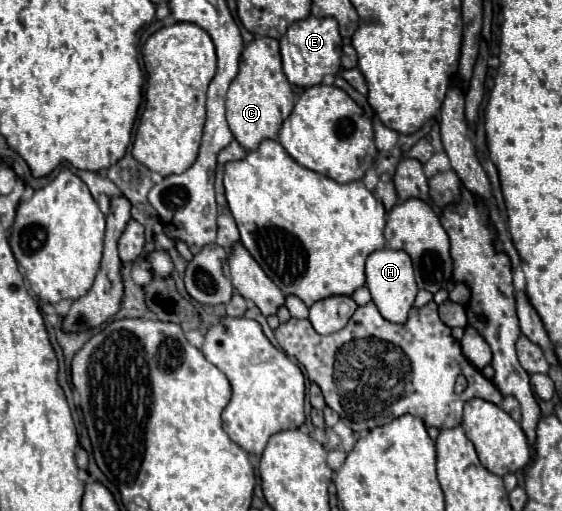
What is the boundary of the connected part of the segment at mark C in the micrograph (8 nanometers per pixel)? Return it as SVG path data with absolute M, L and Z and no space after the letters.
M262 36L246 44L240 56L240 72L232 80L226 94L226 118L234 138L242 144L242 148L250 152L258 148L258 144L266 138L276 140L282 122L286 120L286 116L290 116L294 108L294 98L296 96L292 92L292 86L282 72L278 40Z

